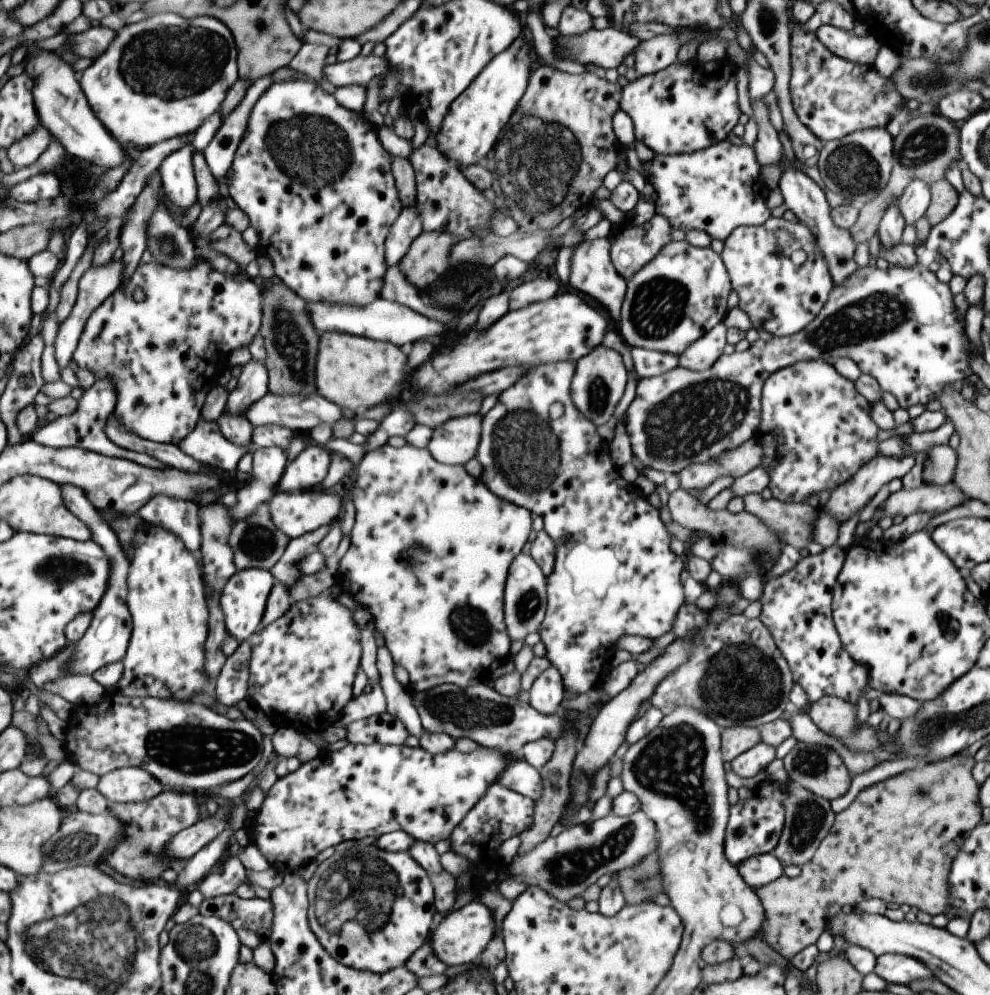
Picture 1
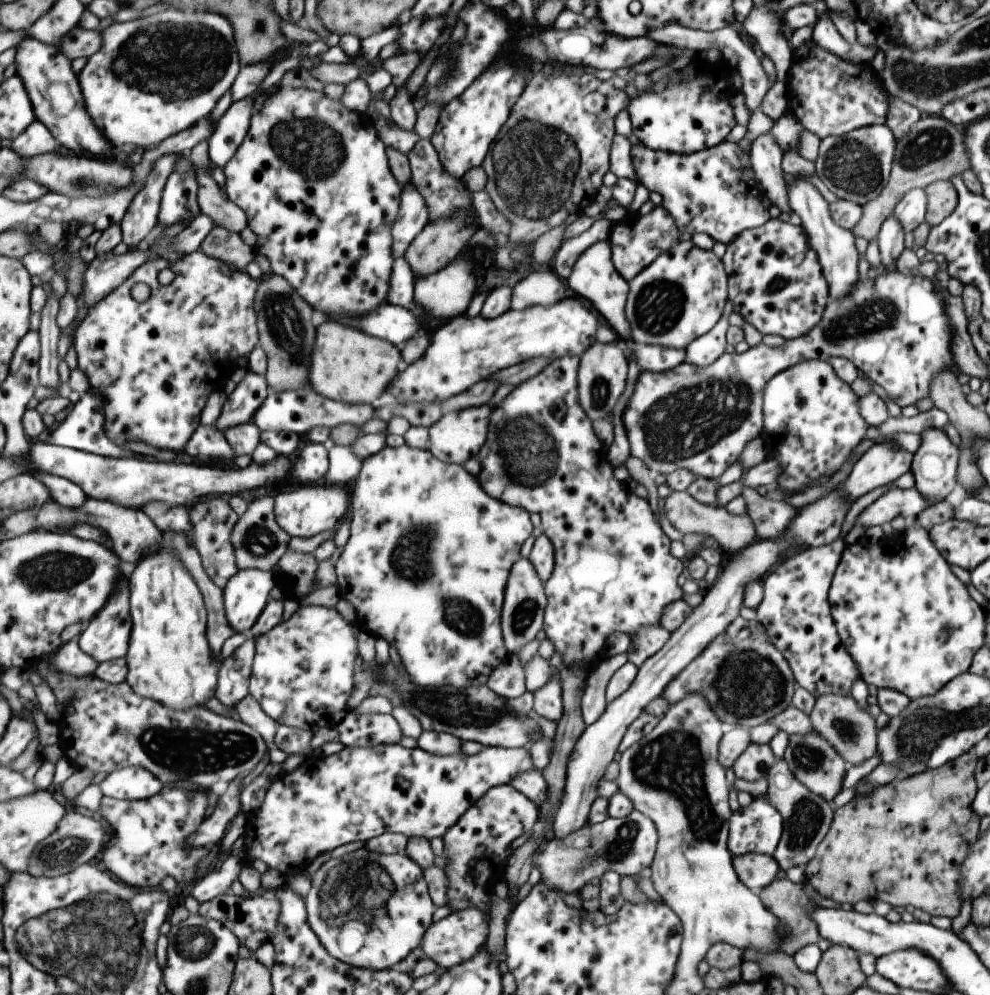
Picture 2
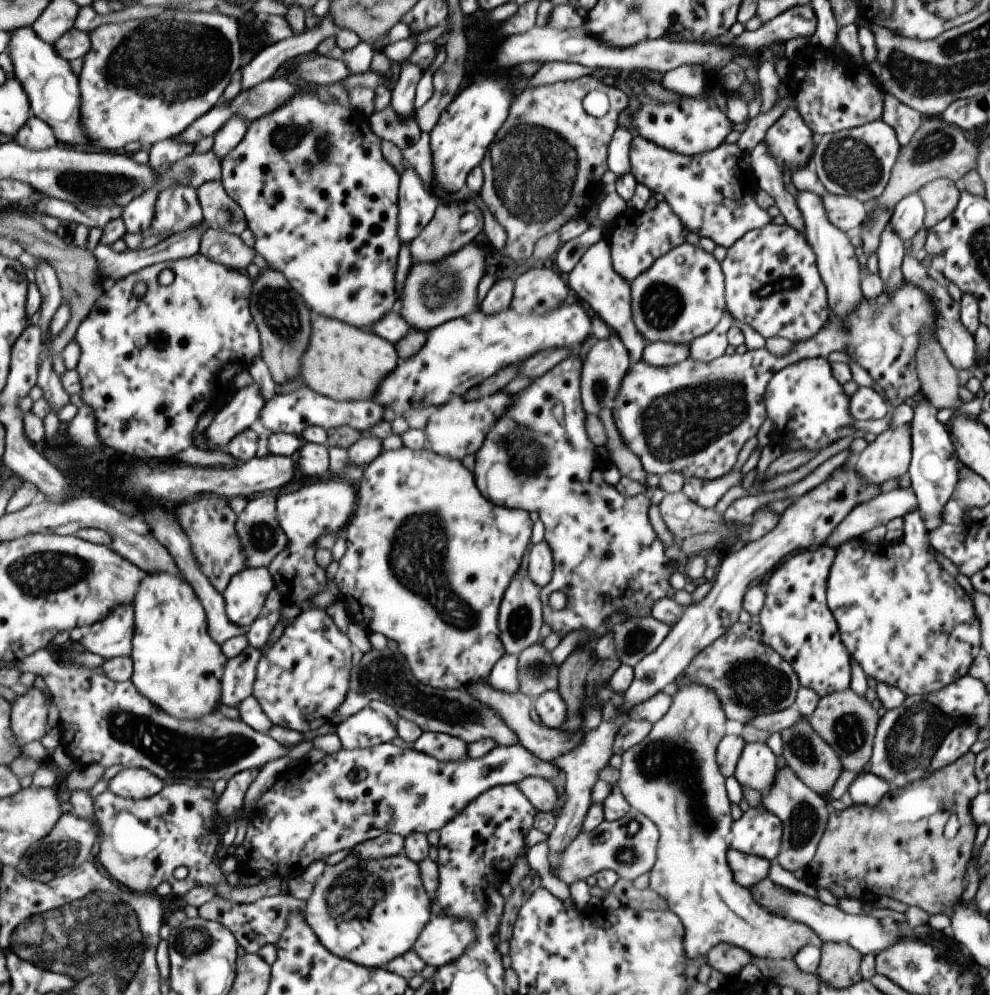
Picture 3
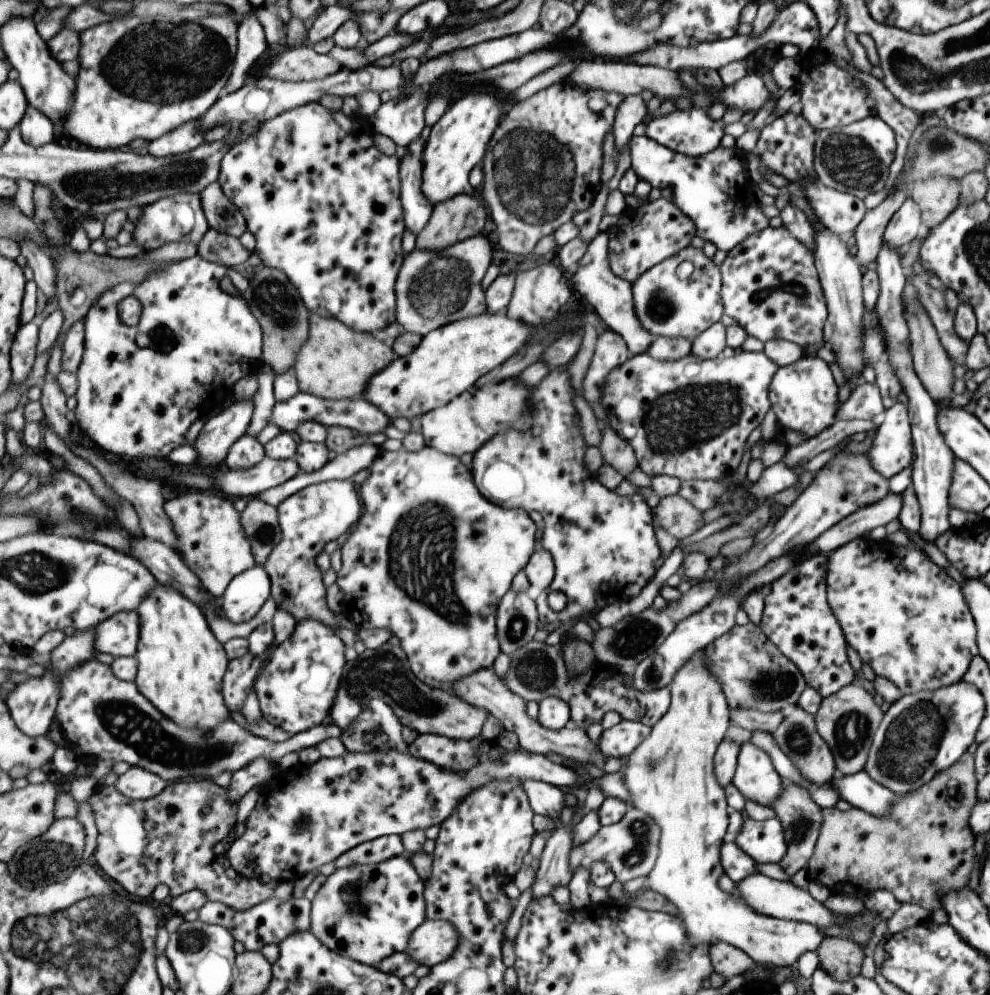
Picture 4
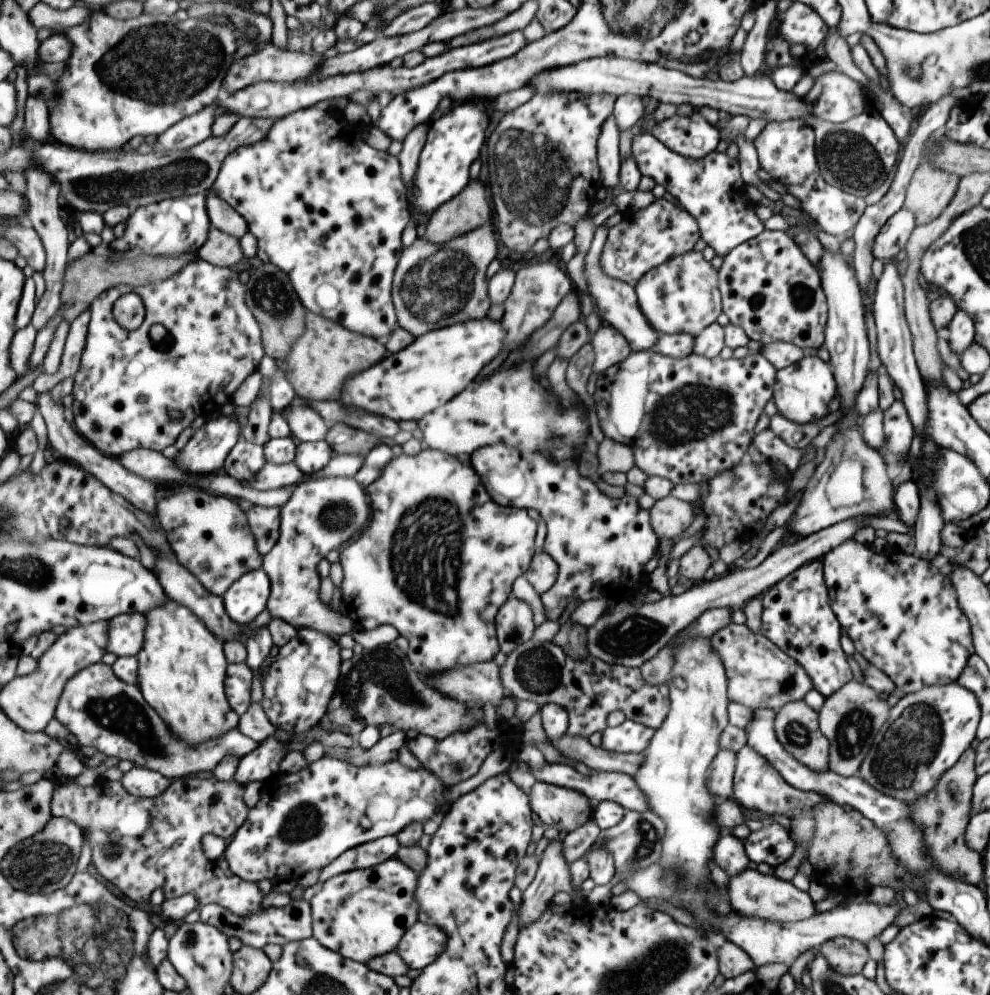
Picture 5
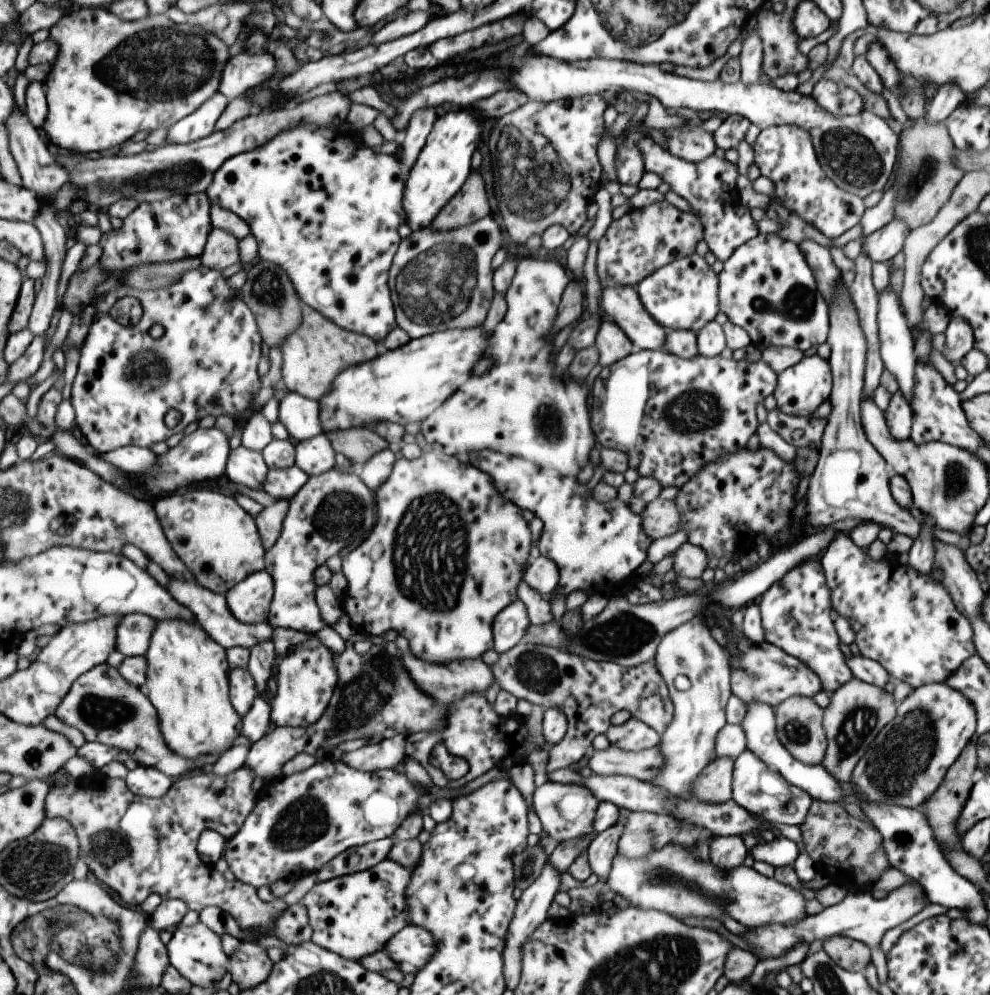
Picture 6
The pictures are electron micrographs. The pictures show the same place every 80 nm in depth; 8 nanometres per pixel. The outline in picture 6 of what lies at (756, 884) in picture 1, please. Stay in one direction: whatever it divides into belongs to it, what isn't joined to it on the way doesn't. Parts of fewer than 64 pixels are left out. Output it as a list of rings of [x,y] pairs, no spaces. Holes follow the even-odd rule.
[[[715,835],[709,839],[709,862],[717,869],[729,870],[739,866],[749,851],[737,835]]]

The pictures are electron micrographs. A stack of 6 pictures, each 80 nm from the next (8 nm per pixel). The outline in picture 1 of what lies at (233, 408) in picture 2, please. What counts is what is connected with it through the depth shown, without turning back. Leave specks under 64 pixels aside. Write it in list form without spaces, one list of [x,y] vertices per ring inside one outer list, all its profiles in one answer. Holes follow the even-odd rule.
[[[250,360],[242,369],[237,386],[229,392],[225,410],[236,417],[246,412],[270,393],[270,378],[266,362]]]

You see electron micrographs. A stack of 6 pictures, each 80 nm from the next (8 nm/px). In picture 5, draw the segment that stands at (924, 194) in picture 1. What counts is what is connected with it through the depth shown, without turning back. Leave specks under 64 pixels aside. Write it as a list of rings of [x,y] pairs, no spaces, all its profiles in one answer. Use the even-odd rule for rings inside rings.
[[[899,209],[889,217],[887,224],[881,226],[872,238],[871,252],[874,259],[893,261],[894,256],[904,248],[911,231],[916,227],[913,215]]]

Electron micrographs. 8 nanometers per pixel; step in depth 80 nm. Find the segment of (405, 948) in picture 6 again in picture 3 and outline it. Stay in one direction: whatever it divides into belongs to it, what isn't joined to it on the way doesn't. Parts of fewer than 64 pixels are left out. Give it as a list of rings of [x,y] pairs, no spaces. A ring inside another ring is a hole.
[[[433,915],[413,949],[426,964],[438,969],[456,961],[476,940],[475,925],[471,921]]]

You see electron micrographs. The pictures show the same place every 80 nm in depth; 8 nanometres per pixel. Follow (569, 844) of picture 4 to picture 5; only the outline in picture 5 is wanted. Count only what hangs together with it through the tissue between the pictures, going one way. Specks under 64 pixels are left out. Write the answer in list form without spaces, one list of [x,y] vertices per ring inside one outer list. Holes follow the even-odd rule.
[[[559,840],[557,842],[551,842],[549,844],[549,846],[547,846],[547,849],[545,850],[545,852],[543,852],[542,855],[542,859],[540,862],[540,867],[538,870],[538,873],[536,874],[535,880],[533,880],[533,882],[530,884],[530,887],[527,888],[527,890],[522,891],[522,899],[521,899],[521,903],[519,904],[519,908],[518,910],[518,929],[524,929],[527,928],[528,926],[531,926],[537,919],[540,919],[543,916],[543,913],[550,908],[550,906],[553,904],[554,902],[554,896],[556,894],[559,894],[559,892],[563,891],[563,892],[567,892],[567,894],[569,894],[569,896],[571,896],[571,898],[573,898],[574,900],[574,904],[573,907],[570,909],[571,912],[580,912],[583,915],[586,915],[589,912],[589,909],[587,909],[587,907],[581,907],[579,909],[575,908],[575,900],[576,899],[584,899],[583,896],[585,896],[586,899],[586,895],[582,895],[579,893],[578,890],[574,889],[574,886],[572,885],[572,874],[570,871],[570,864],[567,862],[567,859],[565,858],[564,852],[563,852],[563,847],[562,847],[562,840]]]

